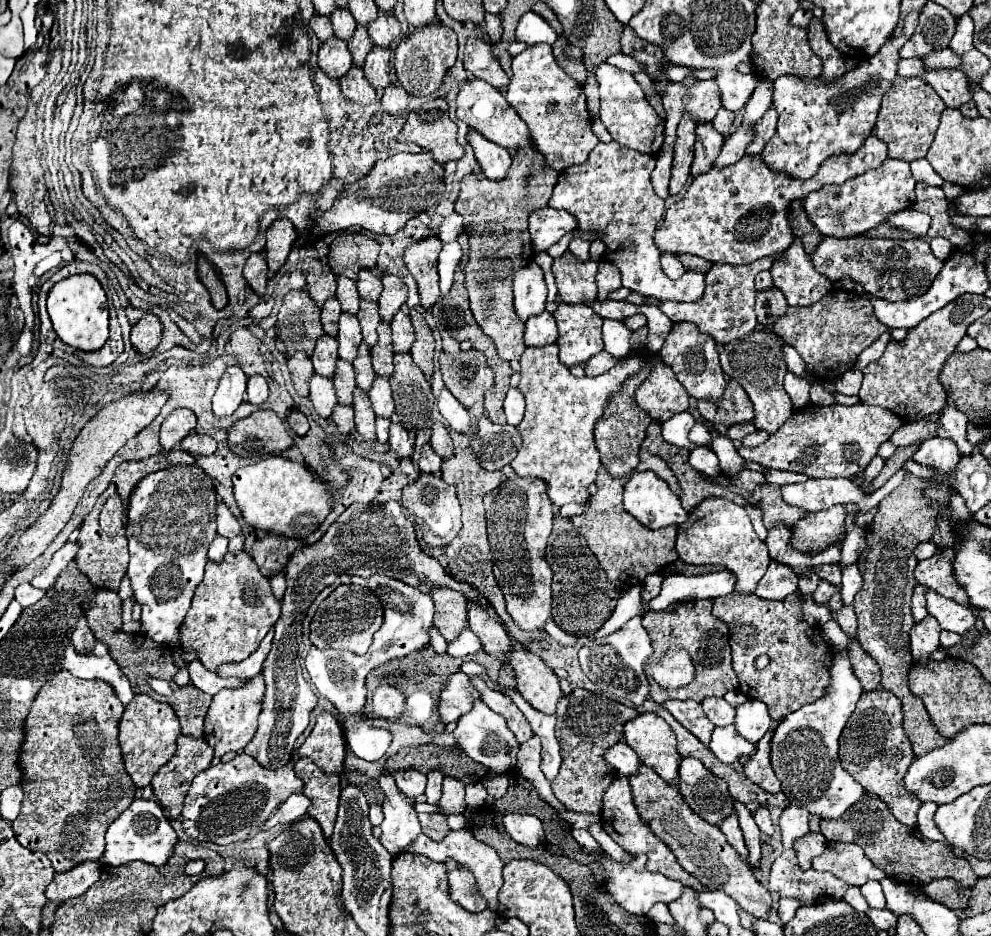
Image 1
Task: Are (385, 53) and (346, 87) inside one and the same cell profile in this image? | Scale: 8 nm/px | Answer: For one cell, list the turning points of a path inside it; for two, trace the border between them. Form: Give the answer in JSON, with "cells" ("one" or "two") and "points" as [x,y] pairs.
{"cells":"two","points":[[362,66],[365,78],[367,78],[367,80],[373,85],[373,88],[376,89]]}

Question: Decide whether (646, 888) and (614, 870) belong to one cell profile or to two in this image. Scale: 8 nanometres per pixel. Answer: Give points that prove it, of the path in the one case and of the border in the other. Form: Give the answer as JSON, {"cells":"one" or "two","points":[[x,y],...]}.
{"cells":"one","points":[[630,886]]}

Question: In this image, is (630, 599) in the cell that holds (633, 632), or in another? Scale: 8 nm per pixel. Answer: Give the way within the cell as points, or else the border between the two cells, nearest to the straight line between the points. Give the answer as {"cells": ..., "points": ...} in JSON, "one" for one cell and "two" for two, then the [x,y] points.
{"cells":"two","points":[[597,638],[602,638],[616,632],[621,626],[624,626],[631,620],[632,617],[643,614]]}

